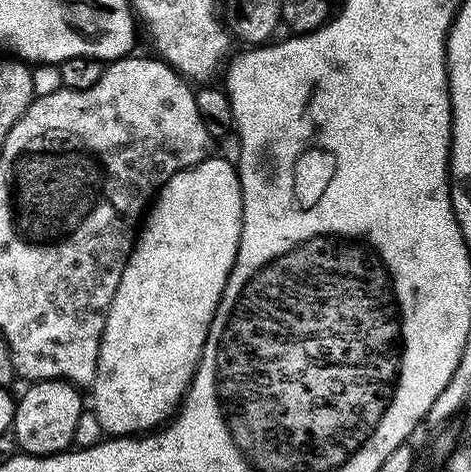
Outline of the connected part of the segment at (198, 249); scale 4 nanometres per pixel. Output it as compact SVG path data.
M219 155L208 156L207 160L197 163L188 169L182 169L173 179L164 183L159 190L141 228L135 238L135 247L131 250L131 257L125 263L125 271L121 275L121 283L117 283L117 295L113 295L113 303L109 307L109 315L105 319L105 331L99 348L99 358L95 368L95 405L93 412L97 415L97 423L101 423L104 434L111 437L133 437L146 435L171 420L178 410L183 396L187 394L187 388L195 374L195 368L199 366L199 360L205 347L207 332L211 321L215 317L215 308L219 305L219 297L225 291L227 280L231 274L231 268L237 255L237 247L241 239L241 227L243 226L243 192L239 186L239 171L236 166L226 162Z

